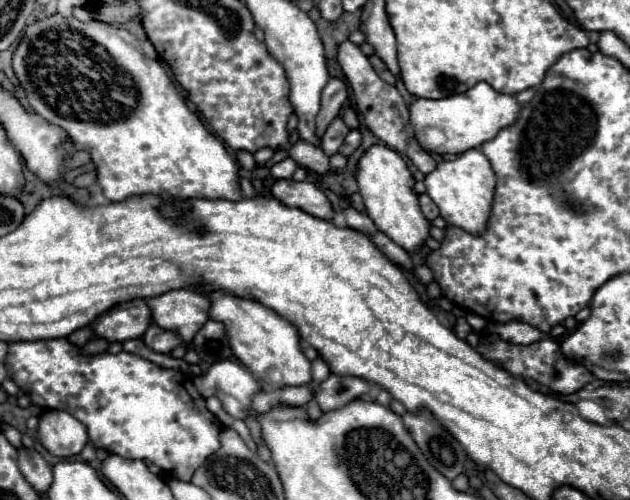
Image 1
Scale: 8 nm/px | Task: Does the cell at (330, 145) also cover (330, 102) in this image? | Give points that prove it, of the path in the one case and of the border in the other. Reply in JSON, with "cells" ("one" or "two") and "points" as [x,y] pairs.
{"cells":"two","points":[[321,137],[325,133],[326,127],[338,115],[340,115]]}

